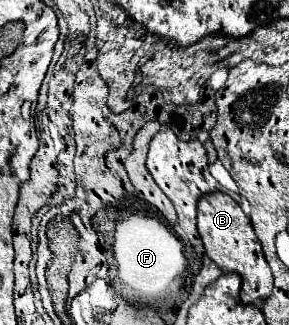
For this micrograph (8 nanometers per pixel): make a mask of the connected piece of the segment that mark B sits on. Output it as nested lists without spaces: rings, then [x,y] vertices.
[[[209,193],[199,199],[197,205],[197,231],[201,235],[205,253],[225,271],[239,273],[243,279],[241,285],[241,301],[243,303],[259,303],[271,295],[273,275],[265,261],[261,243],[253,233],[253,225],[249,217],[243,213],[239,203],[235,203],[227,193]]]

